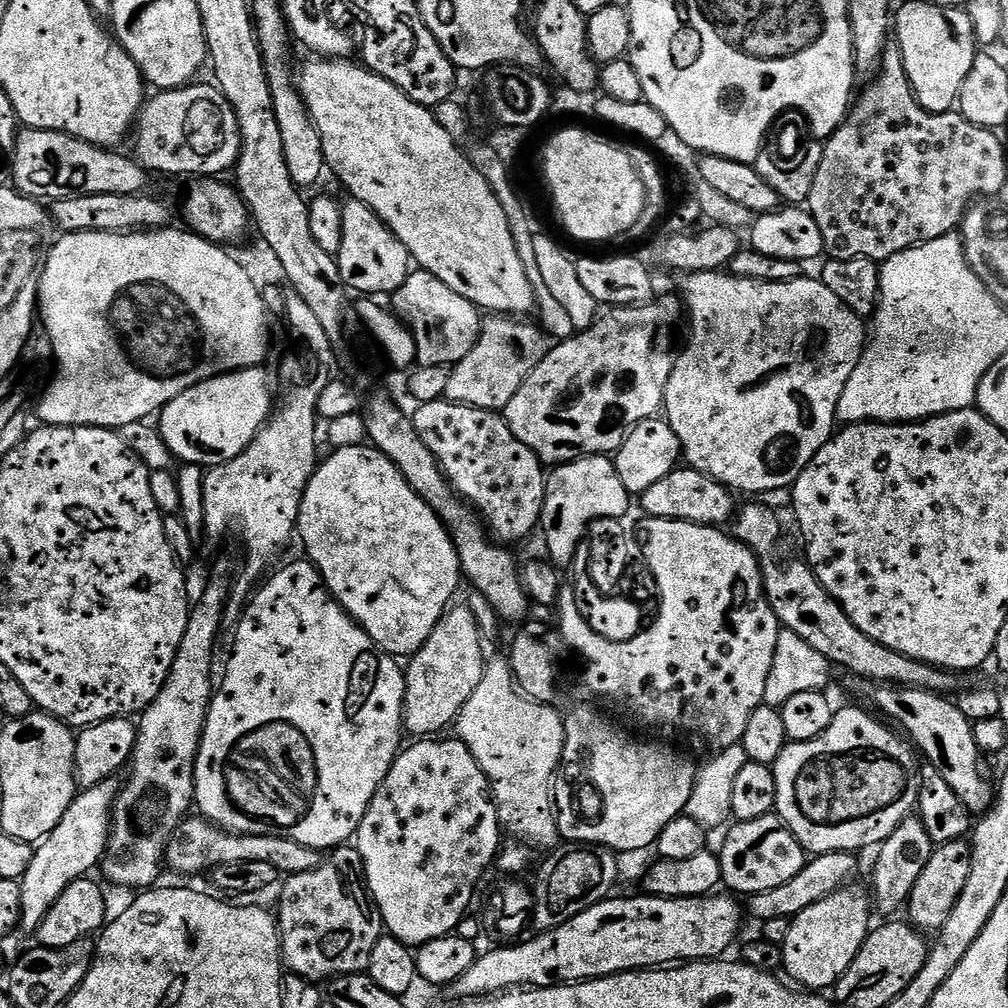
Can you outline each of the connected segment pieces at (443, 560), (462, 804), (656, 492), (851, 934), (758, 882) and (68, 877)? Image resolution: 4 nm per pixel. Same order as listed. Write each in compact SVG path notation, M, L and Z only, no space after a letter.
M359 444L349 448L335 449L331 455L329 460L321 459L319 461L316 473L310 478L304 491L300 517L296 519L298 540L304 543L303 555L311 560L314 567L319 570L320 577L328 588L328 593L347 610L349 616L359 624L360 629L382 651L397 658L411 658L424 645L426 638L430 638L434 626L438 626L438 622L453 603L452 595L455 594L456 587L462 584L460 559L452 544L451 535L444 527L444 523L440 521L440 517L436 515L436 511L426 502L422 502L422 498L418 498L418 494L410 486L410 482L406 482L406 478L402 478L402 474L394 466L394 462L390 462L390 458L386 458L386 454L382 454L374 447Z
M444 738L412 742L397 755L354 837L354 847L362 854L370 899L384 921L387 935L409 946L434 942L434 938L453 935L459 929L469 915L472 895L484 871L491 864L493 867L502 848L499 810L486 774L459 738L440 739Z
M678 466L666 478L654 482L650 490L639 493L638 500L644 507L644 516L654 520L681 520L695 524L724 526L731 521L738 511L737 497L733 489L719 484L714 478L702 474L696 468Z
M856 887L839 888L834 894L822 898L822 902L814 902L814 906L806 906L802 914L791 917L790 934L782 946L783 971L789 972L801 989L831 989L844 977L858 950L862 950L864 939L870 931L868 923L872 920L874 908L869 893Z
M775 814L733 823L727 832L728 837L724 845L718 848L718 855L720 879L729 893L751 898L760 892L774 890L774 886L786 886L786 882L790 882L790 878L794 878L794 874L798 874L798 870L805 866L804 848L784 821Z
M115 779L102 782L93 788L83 789L62 814L62 822L54 826L49 836L35 845L34 862L30 862L30 870L20 879L22 890L22 914L20 928L35 933L36 927L46 918L50 906L58 902L62 890L70 886L70 882L85 879L92 867L103 861L108 851L108 833L112 827L112 806L116 802L118 784Z

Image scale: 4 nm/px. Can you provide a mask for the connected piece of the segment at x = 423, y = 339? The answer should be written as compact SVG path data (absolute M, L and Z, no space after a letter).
M423 270L409 271L406 282L398 291L391 293L391 311L411 332L416 347L416 364L426 366L454 366L476 344L480 337L482 323L481 309L462 298L462 294L454 294L446 282L434 278L434 274Z

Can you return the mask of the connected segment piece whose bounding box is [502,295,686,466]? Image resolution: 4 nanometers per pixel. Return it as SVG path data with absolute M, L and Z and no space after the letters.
M657 295L649 300L647 304L638 304L630 308L609 307L597 315L595 323L588 329L572 334L574 336L570 337L569 340L562 341L557 348L556 345L549 347L543 358L538 362L538 366L528 374L526 382L520 387L518 394L514 394L514 398L510 398L510 402L502 409L502 415L507 420L510 430L514 430L518 442L530 446L530 450L534 450L536 457L545 465L559 466L568 464L572 460L581 460L583 456L614 454L620 449L622 442L627 438L635 424L639 424L642 420L653 419L661 411L664 402L664 387L672 373L674 349L677 347L676 327L679 326L680 319L682 321L685 319L686 312L677 297L675 300L672 296L659 296Z

